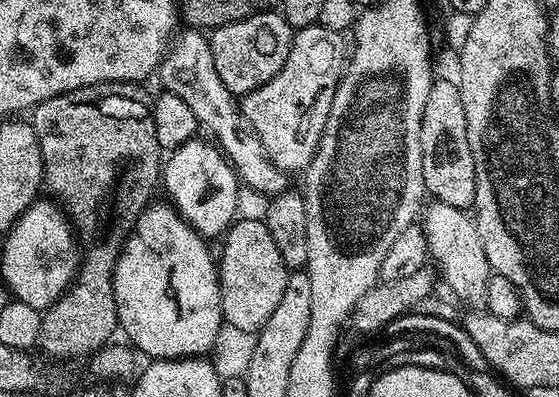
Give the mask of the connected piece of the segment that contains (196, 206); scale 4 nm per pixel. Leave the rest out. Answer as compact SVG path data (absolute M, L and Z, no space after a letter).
M193 138L185 142L182 147L175 149L171 153L172 156L163 161L162 164L162 188L168 191L167 199L173 208L179 212L181 218L198 233L199 236L205 238L223 237L224 233L232 227L237 219L236 207L240 204L240 192L242 193L242 185L236 175L232 164L227 156L220 151L215 143L209 142L207 139Z

